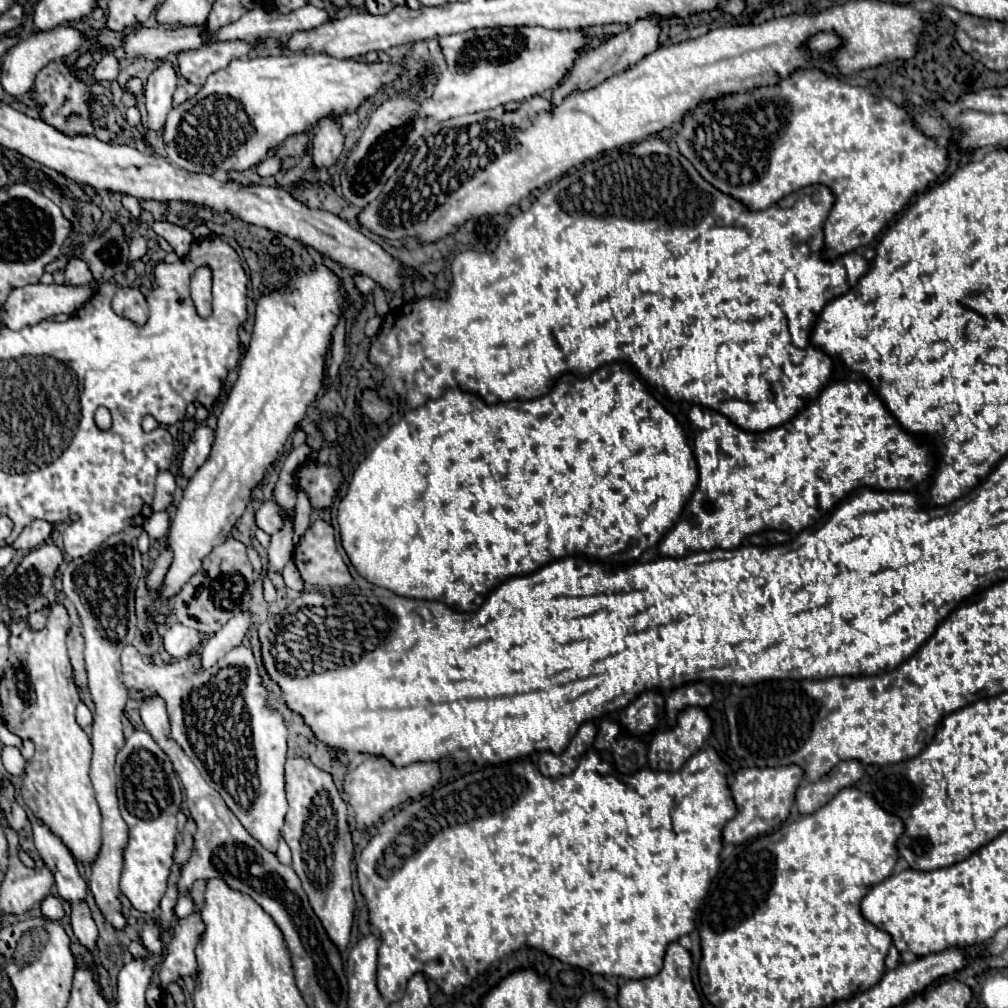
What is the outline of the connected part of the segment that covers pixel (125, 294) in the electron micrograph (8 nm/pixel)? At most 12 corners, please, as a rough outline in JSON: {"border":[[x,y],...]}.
{"border":[[119,287],[113,311],[135,325],[145,325],[149,307],[135,287]]}

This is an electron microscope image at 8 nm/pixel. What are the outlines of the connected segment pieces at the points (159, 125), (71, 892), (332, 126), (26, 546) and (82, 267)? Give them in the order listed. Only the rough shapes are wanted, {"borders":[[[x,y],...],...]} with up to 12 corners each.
{"borders":[[[161,63],[145,83],[147,129],[163,131],[177,71]],[[31,821],[35,847],[53,869],[59,895],[85,899],[87,883],[63,841]],[[321,119],[311,147],[315,169],[333,167],[345,137],[337,119]],[[37,519],[13,541],[15,551],[35,549],[53,531],[51,523]],[[69,259],[65,267],[67,285],[91,281],[83,259]]]}

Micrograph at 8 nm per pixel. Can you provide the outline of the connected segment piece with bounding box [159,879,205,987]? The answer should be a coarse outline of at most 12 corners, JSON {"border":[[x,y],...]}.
{"border":[[205,881],[193,883],[195,913],[179,919],[159,967],[161,987],[197,971],[195,945]]}

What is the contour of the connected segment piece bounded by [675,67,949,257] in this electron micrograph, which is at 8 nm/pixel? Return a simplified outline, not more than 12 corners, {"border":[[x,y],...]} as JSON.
{"border":[[817,67],[699,103],[675,133],[755,211],[835,193],[825,257],[949,167],[881,85]]}

